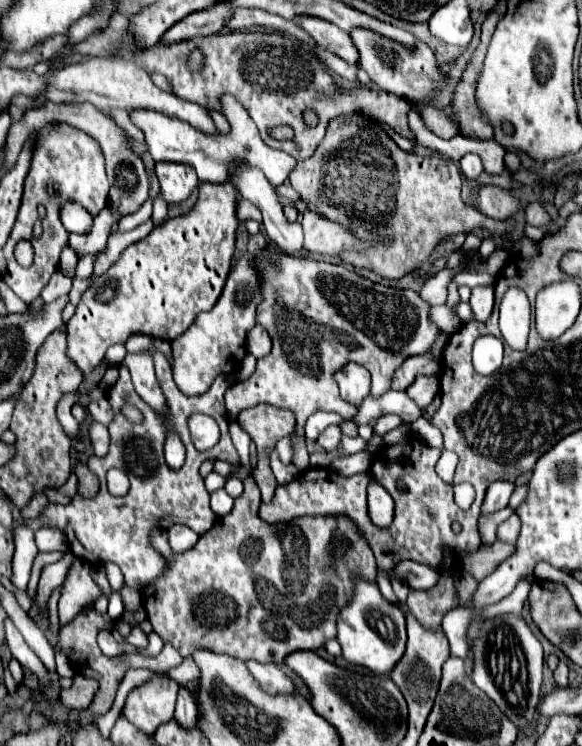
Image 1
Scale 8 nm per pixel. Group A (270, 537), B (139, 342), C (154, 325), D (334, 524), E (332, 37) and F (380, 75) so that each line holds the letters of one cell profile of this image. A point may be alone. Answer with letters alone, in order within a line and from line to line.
A D
B
C
E
F

